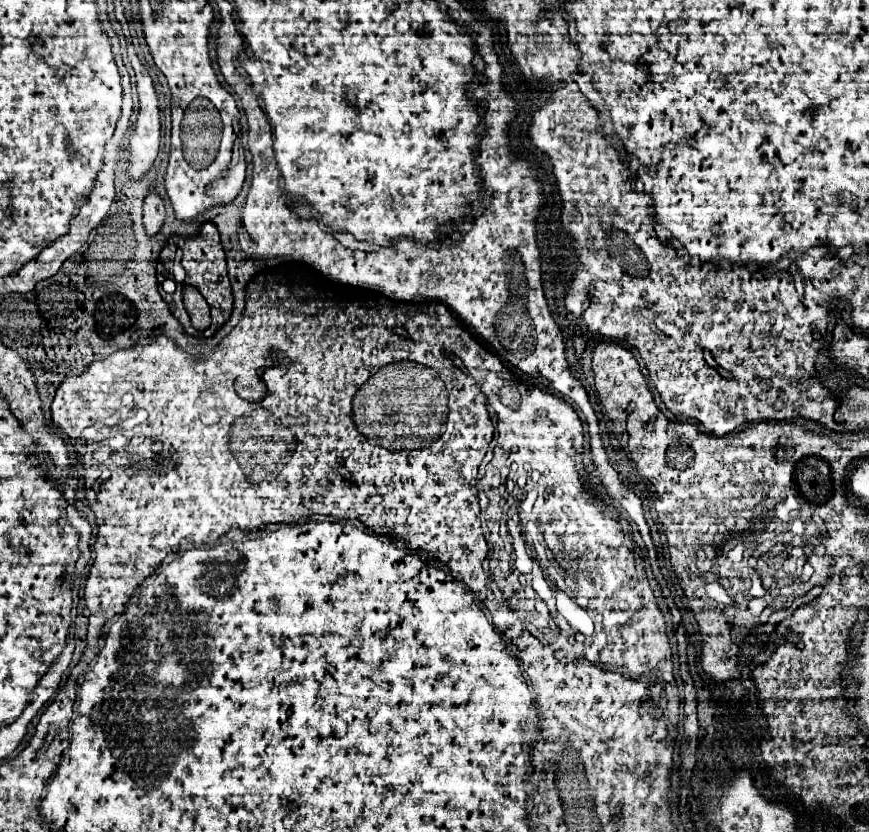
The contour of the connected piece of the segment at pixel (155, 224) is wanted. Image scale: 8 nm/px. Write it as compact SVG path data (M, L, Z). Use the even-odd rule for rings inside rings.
M150 194L144 202L144 228L150 238L154 238L164 224L164 202L158 194Z

